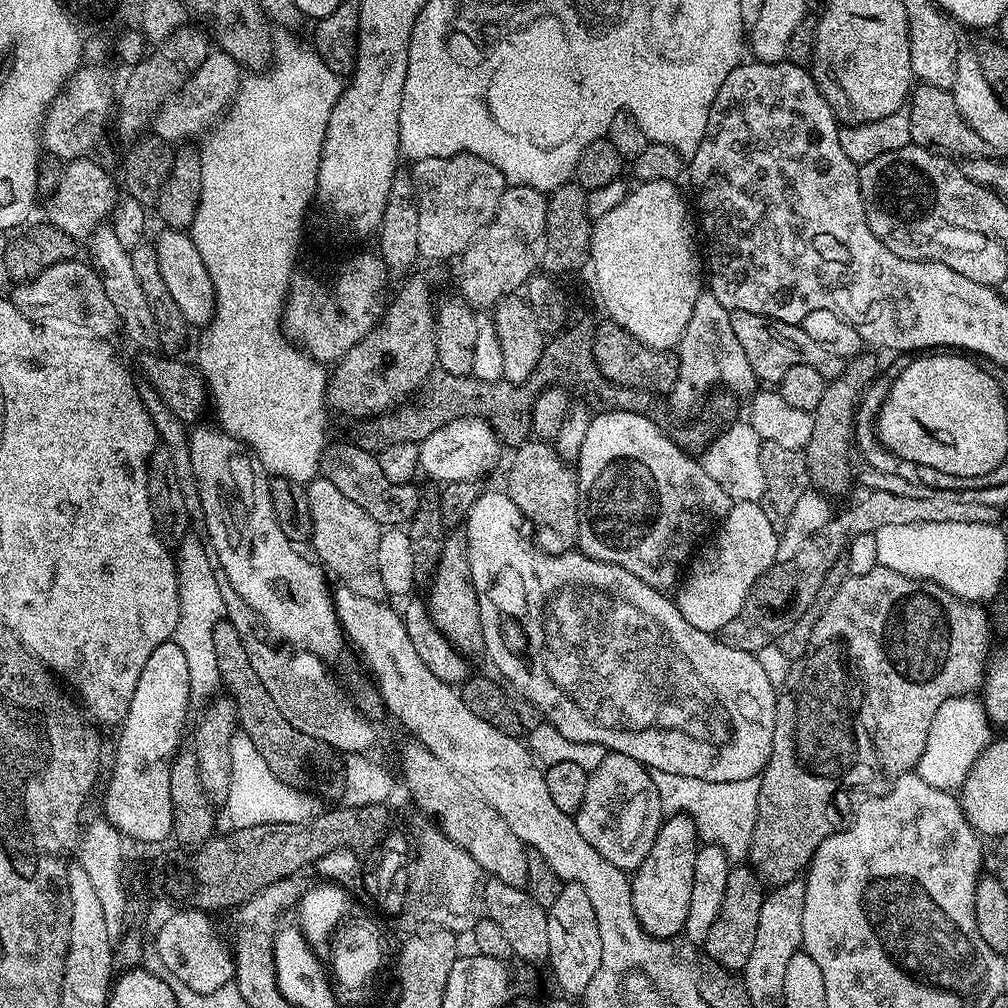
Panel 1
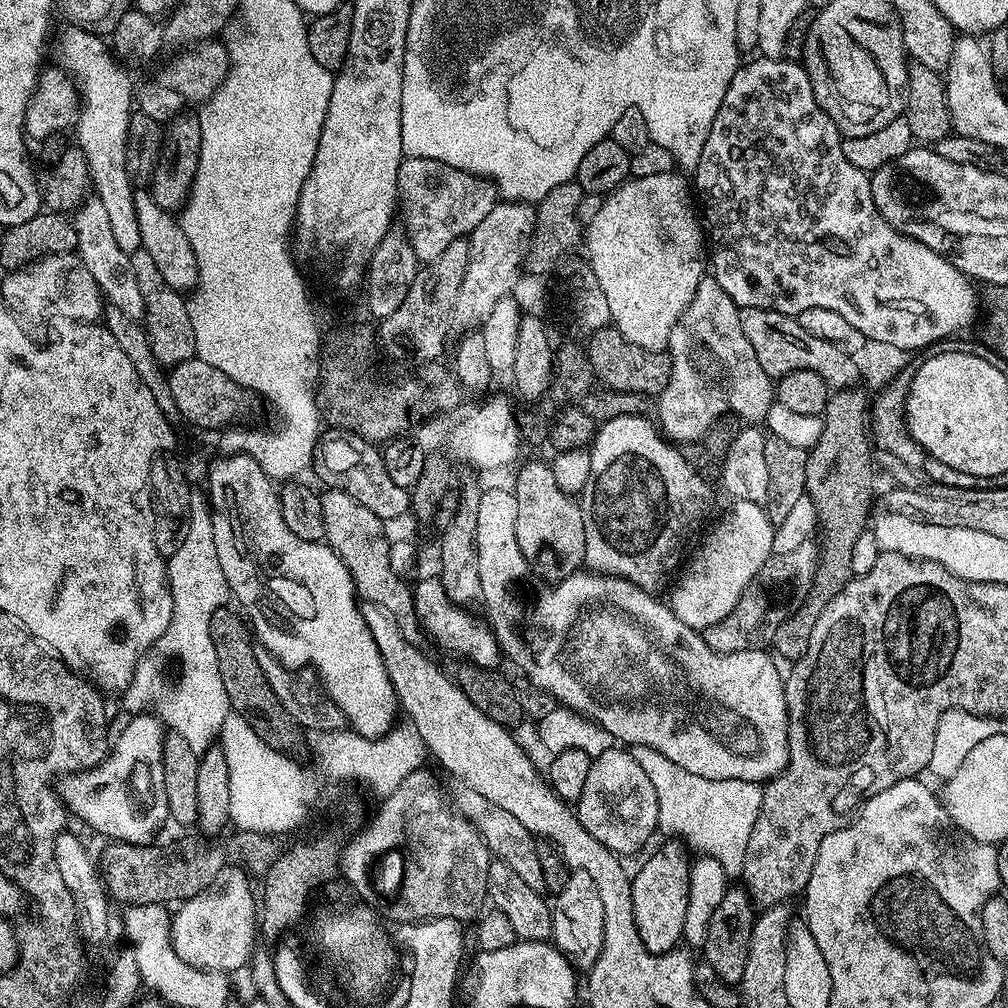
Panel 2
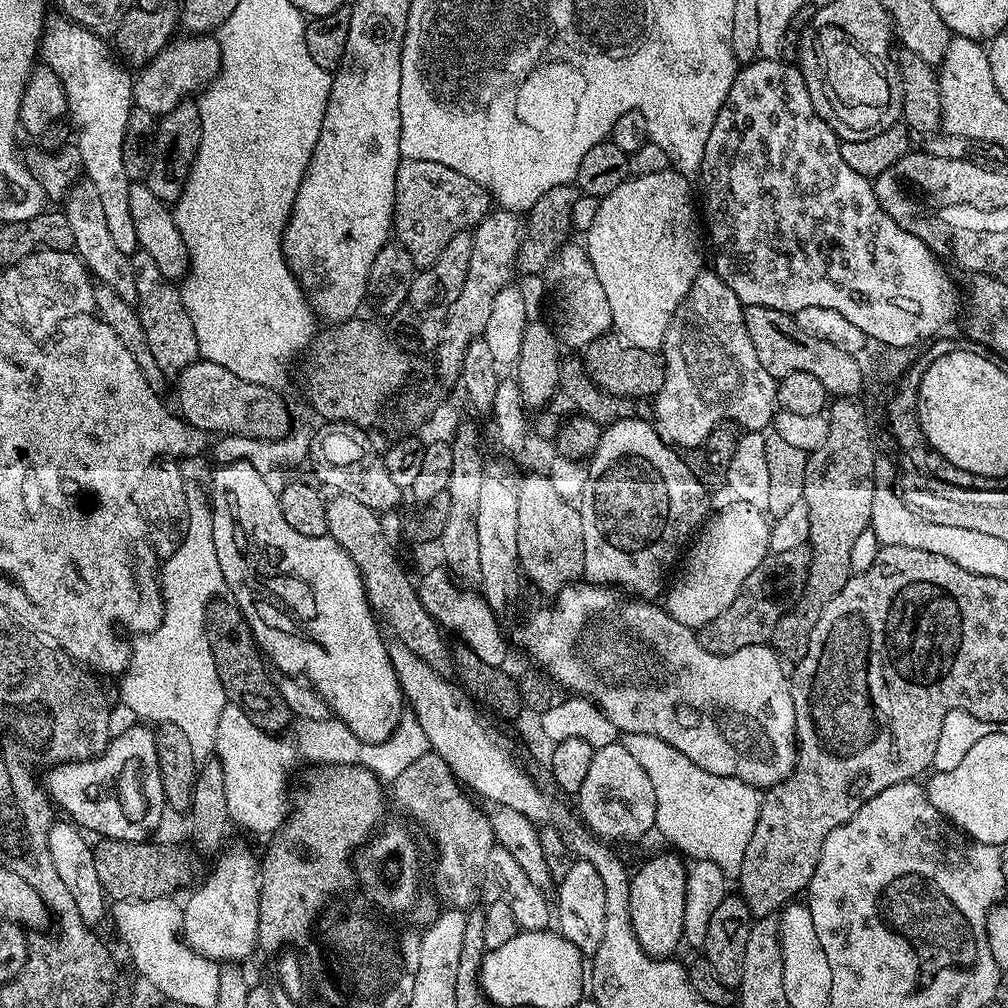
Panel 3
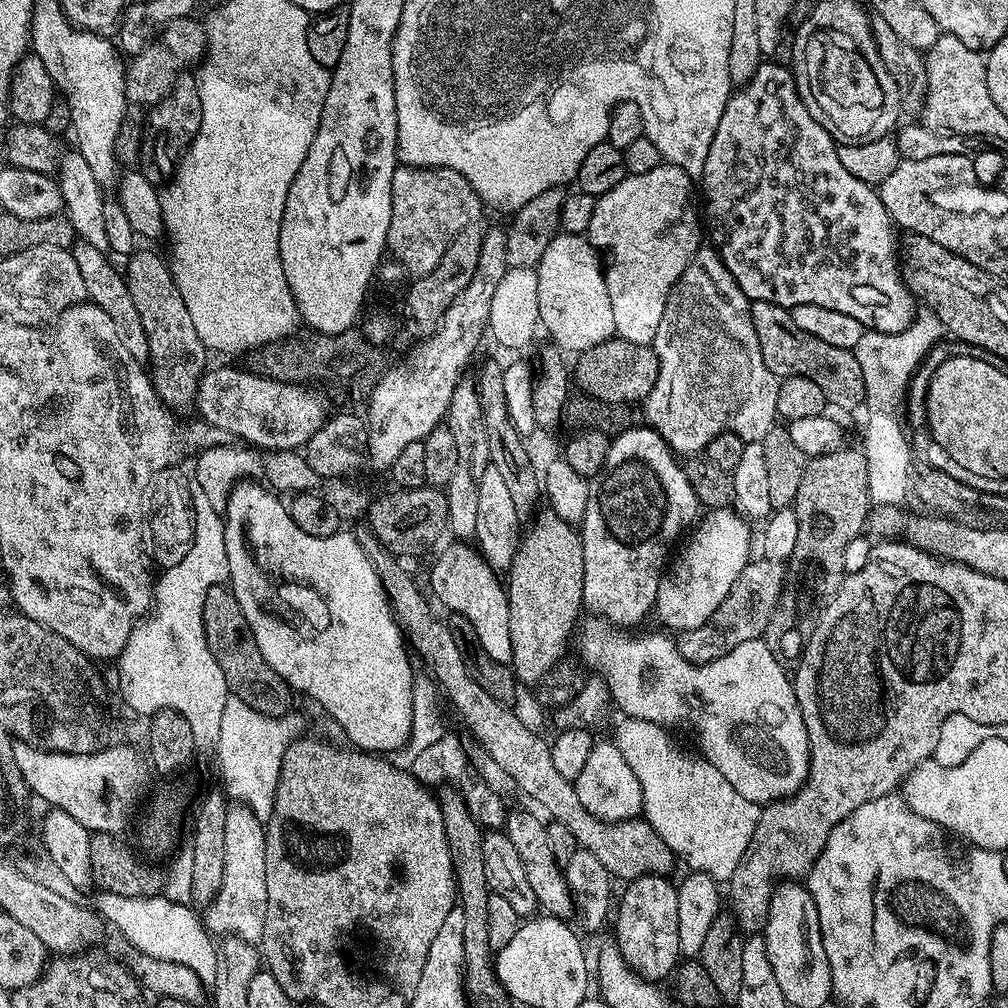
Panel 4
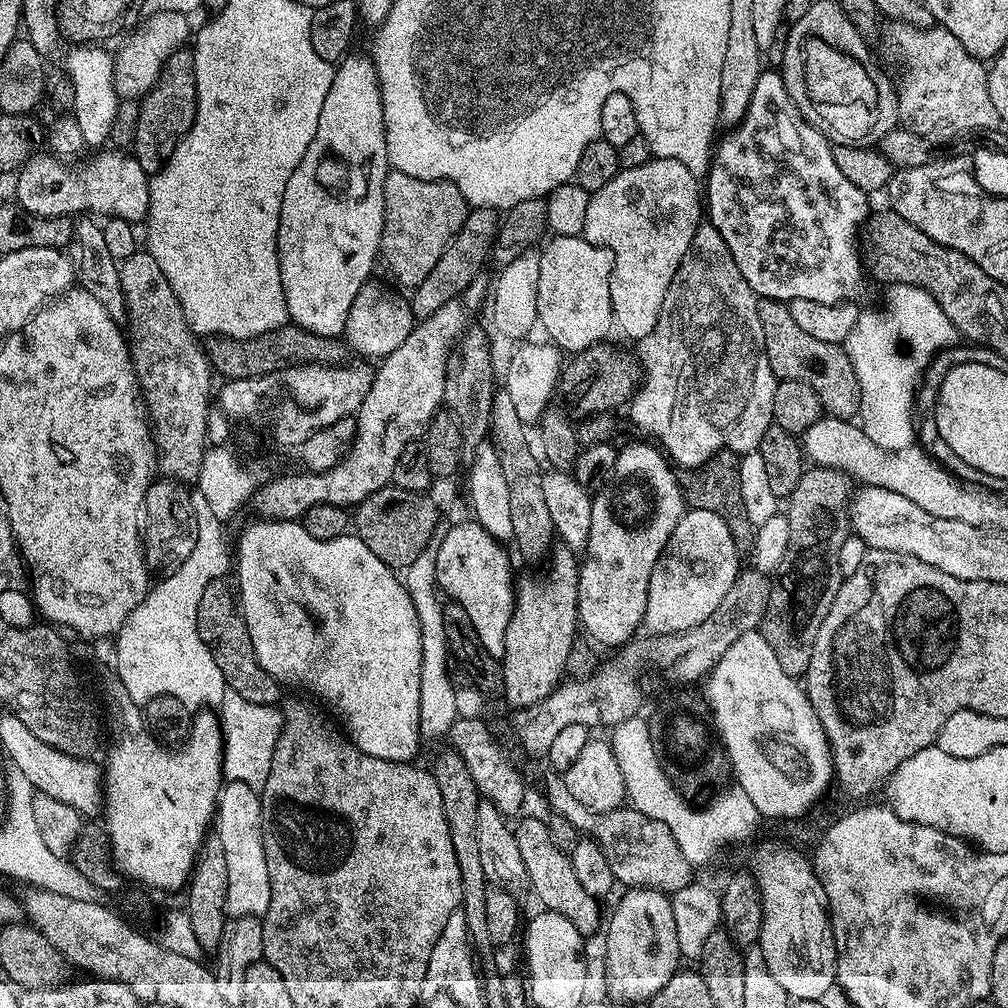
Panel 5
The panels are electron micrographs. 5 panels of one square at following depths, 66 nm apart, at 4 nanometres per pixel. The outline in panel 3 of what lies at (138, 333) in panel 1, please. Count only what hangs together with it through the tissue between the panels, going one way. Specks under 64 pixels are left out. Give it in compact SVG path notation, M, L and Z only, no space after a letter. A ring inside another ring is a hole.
M82 178L74 183L64 200L64 213L70 230L73 231L75 252L83 261L89 273L103 286L108 287L128 303L135 303L137 298L137 278L134 274L131 257L122 254L107 229L106 214L93 183Z

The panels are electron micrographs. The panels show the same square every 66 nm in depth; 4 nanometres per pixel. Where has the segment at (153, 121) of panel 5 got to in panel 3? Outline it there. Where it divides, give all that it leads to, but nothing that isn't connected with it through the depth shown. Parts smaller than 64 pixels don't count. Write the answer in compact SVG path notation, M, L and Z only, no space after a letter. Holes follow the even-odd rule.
M195 99L183 100L178 106L174 106L174 110L159 117L150 141L151 156L146 173L146 183L154 198L158 198L166 205L175 205L176 199L182 194L184 179L190 174L201 142L202 118L199 103Z

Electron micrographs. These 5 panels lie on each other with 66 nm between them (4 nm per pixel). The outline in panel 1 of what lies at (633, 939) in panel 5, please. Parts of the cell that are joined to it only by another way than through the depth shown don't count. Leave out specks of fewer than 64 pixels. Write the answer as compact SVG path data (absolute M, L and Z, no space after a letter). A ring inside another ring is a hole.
M684 812L669 815L658 830L658 838L654 838L654 846L650 846L650 854L646 854L646 862L631 873L632 905L634 914L642 927L652 936L660 940L679 937L684 931L686 914L690 910L690 890L694 887L694 858L698 847L698 835L695 822Z

